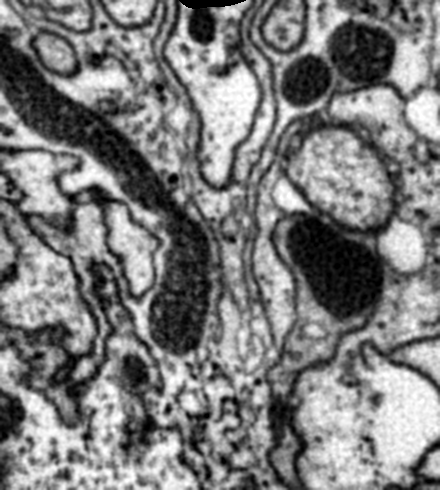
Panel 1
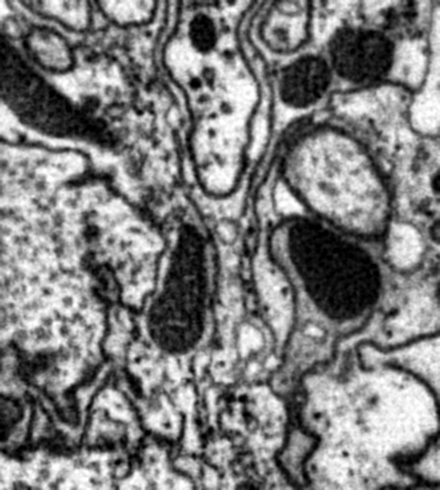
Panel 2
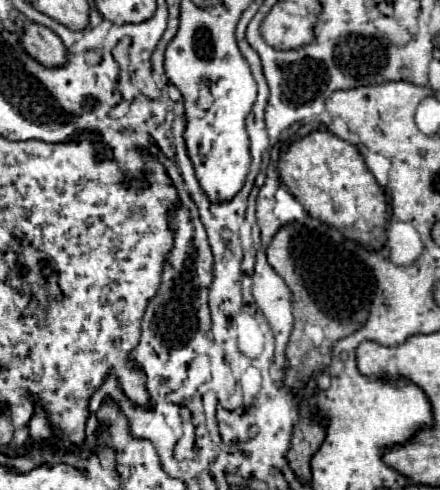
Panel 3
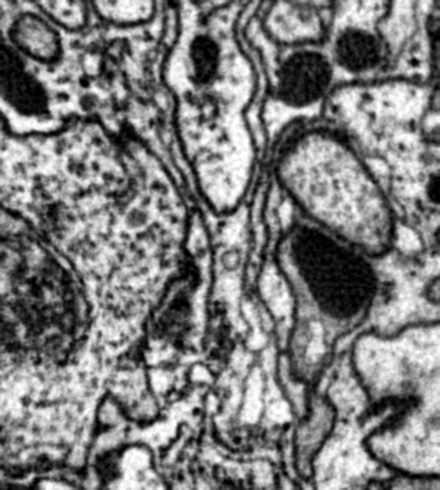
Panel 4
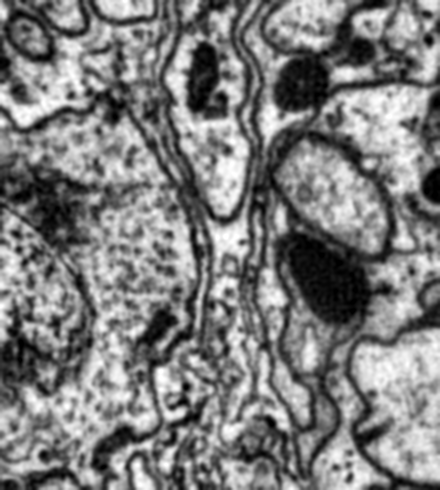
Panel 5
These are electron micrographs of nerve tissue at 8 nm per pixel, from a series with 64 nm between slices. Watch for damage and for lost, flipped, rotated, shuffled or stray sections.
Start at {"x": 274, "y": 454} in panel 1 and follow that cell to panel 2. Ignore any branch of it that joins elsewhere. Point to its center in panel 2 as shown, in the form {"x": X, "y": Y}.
{"x": 299, "y": 444}

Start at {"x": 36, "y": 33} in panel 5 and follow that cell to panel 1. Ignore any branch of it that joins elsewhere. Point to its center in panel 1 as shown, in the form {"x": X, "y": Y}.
{"x": 58, "y": 55}

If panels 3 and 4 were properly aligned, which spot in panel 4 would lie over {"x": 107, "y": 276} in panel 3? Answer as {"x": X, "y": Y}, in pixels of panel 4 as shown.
{"x": 110, "y": 279}

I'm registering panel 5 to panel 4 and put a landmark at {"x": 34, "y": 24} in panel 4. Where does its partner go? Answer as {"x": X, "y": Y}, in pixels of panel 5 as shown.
{"x": 34, "y": 28}

